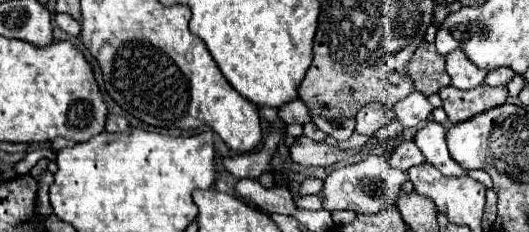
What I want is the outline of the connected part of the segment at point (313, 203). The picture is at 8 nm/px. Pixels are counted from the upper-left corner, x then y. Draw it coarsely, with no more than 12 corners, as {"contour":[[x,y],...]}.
{"contour":[[318,195],[294,198],[297,207],[307,210],[322,209]]}

